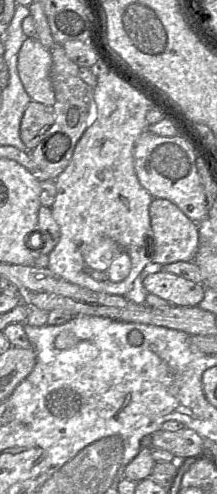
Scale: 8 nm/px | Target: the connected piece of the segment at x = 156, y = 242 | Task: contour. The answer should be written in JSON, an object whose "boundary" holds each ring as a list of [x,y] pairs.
{"boundary":[[[153,198],[149,215],[154,266],[193,261],[199,246],[198,224],[191,221],[174,203],[163,198]]]}

